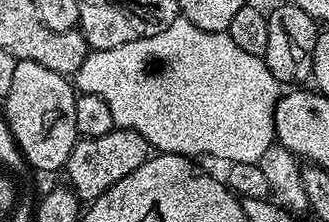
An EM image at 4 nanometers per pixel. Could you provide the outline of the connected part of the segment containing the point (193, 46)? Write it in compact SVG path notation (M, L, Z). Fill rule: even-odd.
M182 16L175 18L173 24L169 24L169 28L165 28L165 32L157 32L157 36L133 40L129 44L121 44L121 48L113 48L112 50L91 50L87 55L85 64L81 64L79 71L73 75L73 85L79 94L101 96L109 104L109 112L113 112L116 127L137 131L148 141L151 148L167 156L184 154L188 160L195 160L202 154L208 154L211 158L224 158L224 163L227 164L233 162L258 164L261 156L276 141L275 106L281 97L281 83L275 79L273 72L269 72L266 61L257 56L249 56L249 52L237 48L237 44L233 44L233 40L225 32L221 34L205 32L201 28L197 28L188 18Z

